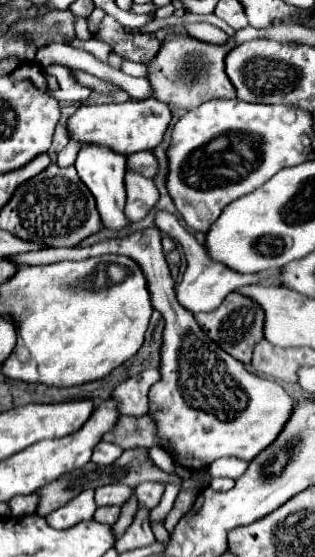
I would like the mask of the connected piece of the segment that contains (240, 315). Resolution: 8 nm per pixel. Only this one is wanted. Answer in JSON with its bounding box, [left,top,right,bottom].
[196,293,264,365]

